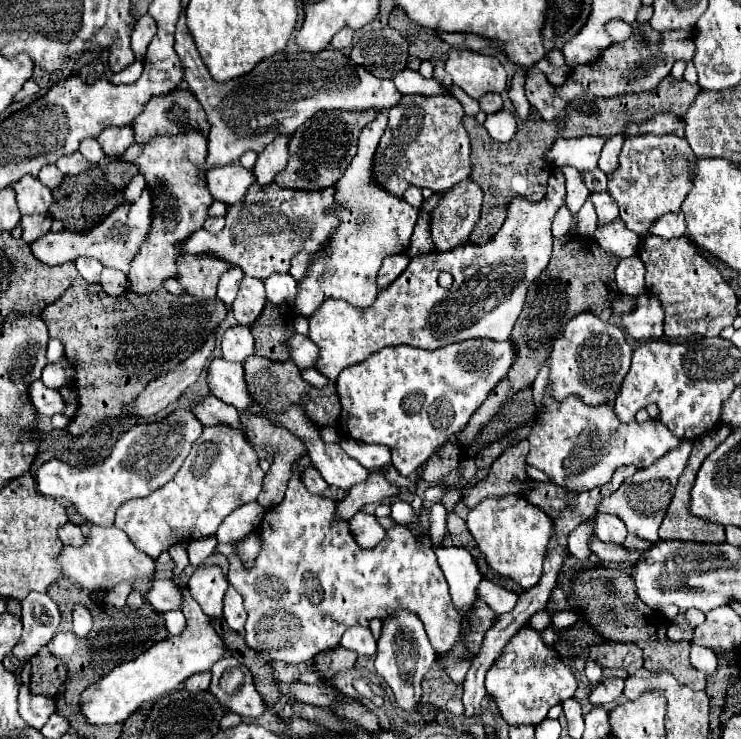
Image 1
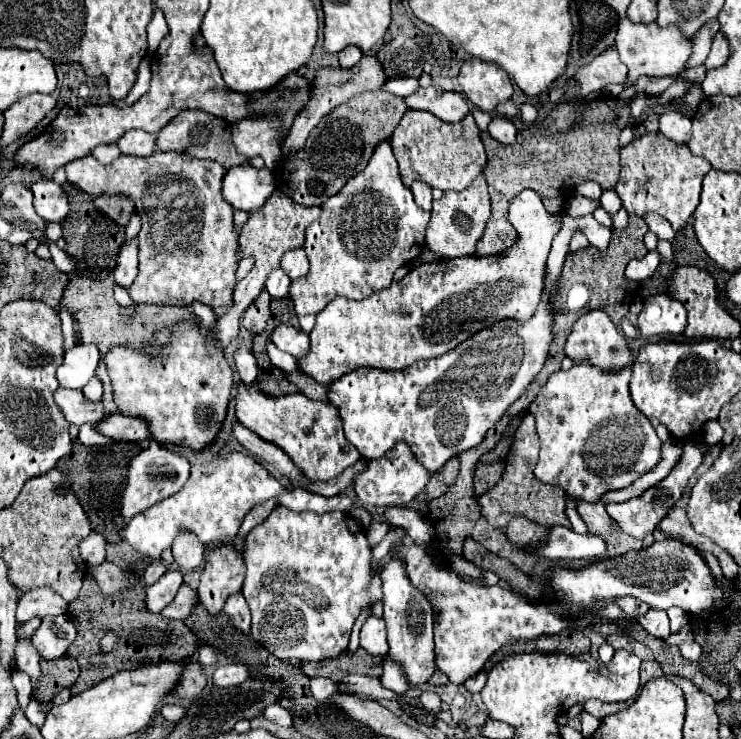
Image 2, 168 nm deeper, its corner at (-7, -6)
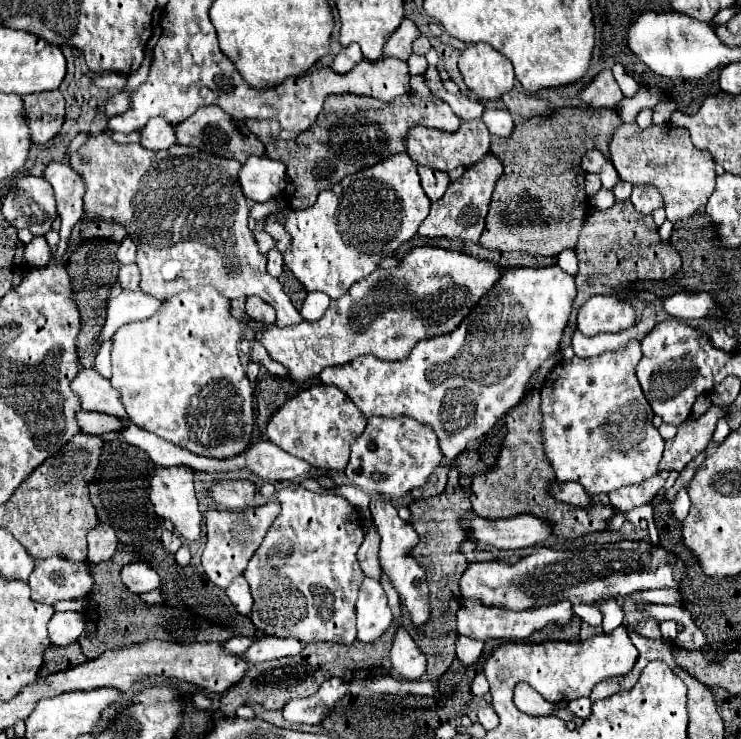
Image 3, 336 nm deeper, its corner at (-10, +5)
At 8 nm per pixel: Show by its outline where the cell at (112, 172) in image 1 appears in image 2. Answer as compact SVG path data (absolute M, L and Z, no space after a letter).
M103 195L103 197L97 197L93 203L95 203L95 211L109 217L113 223L117 223L121 227L125 227L129 223L129 217L133 213L131 199L115 199L111 195Z

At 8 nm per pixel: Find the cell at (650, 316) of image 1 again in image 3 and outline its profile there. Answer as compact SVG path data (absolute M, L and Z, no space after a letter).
M680 290L662 302L662 308L668 316L676 320L694 320L706 316L724 316L712 296L706 292L686 292Z

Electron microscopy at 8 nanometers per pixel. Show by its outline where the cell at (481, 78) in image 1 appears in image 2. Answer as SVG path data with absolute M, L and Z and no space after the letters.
M465 59L459 71L459 83L465 97L481 111L493 113L495 107L513 95L513 83L507 71L481 59Z

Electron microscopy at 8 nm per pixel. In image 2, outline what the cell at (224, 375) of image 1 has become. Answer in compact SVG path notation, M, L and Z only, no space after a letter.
M257 385L237 387L237 417L239 421L257 433L261 439L277 445L283 453L301 469L311 481L327 481L341 475L347 467L354 465L361 457L359 451L347 443L341 427L339 409L329 401L313 401L301 393L285 397L263 395Z

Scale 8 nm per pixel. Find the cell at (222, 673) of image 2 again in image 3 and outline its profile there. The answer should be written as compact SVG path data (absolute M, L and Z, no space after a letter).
M262 638L256 640L244 654L242 658L248 662L248 666L252 664L262 664L266 660L276 660L276 658L284 658L284 656L296 656L302 650L302 644L296 638Z

